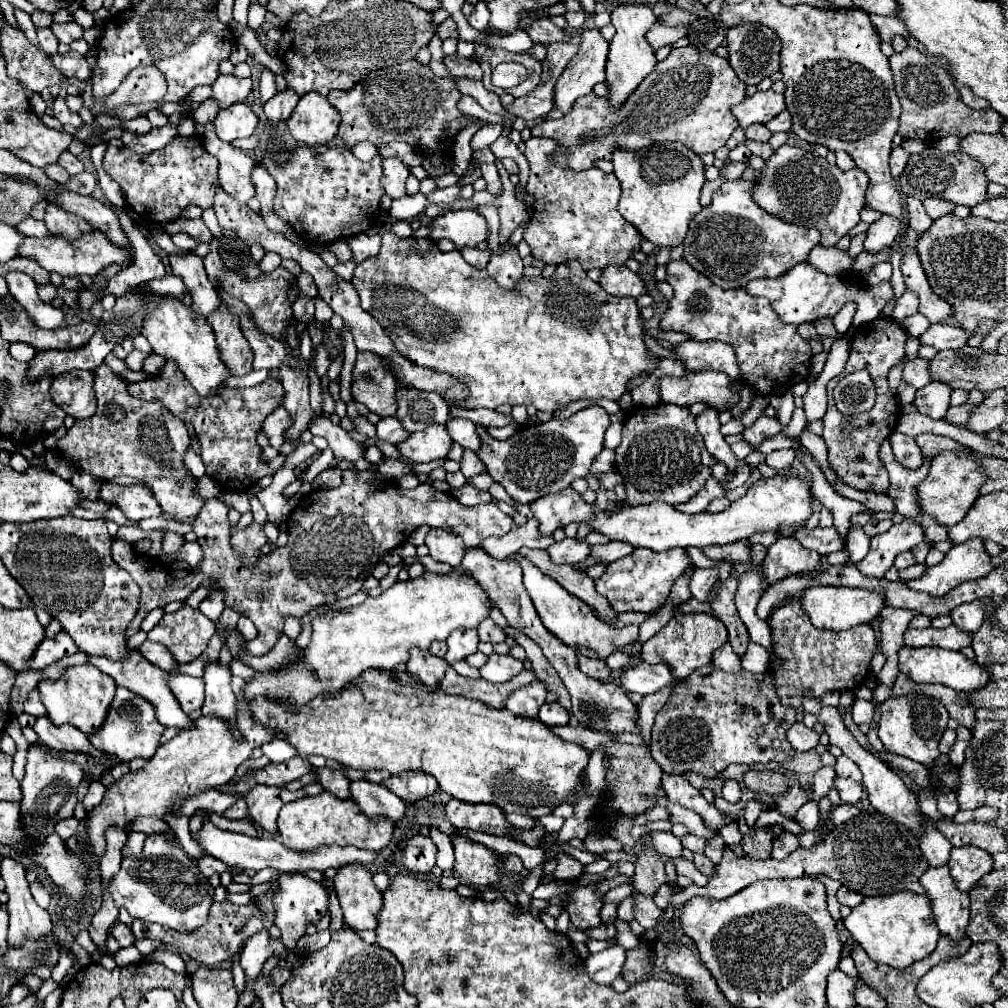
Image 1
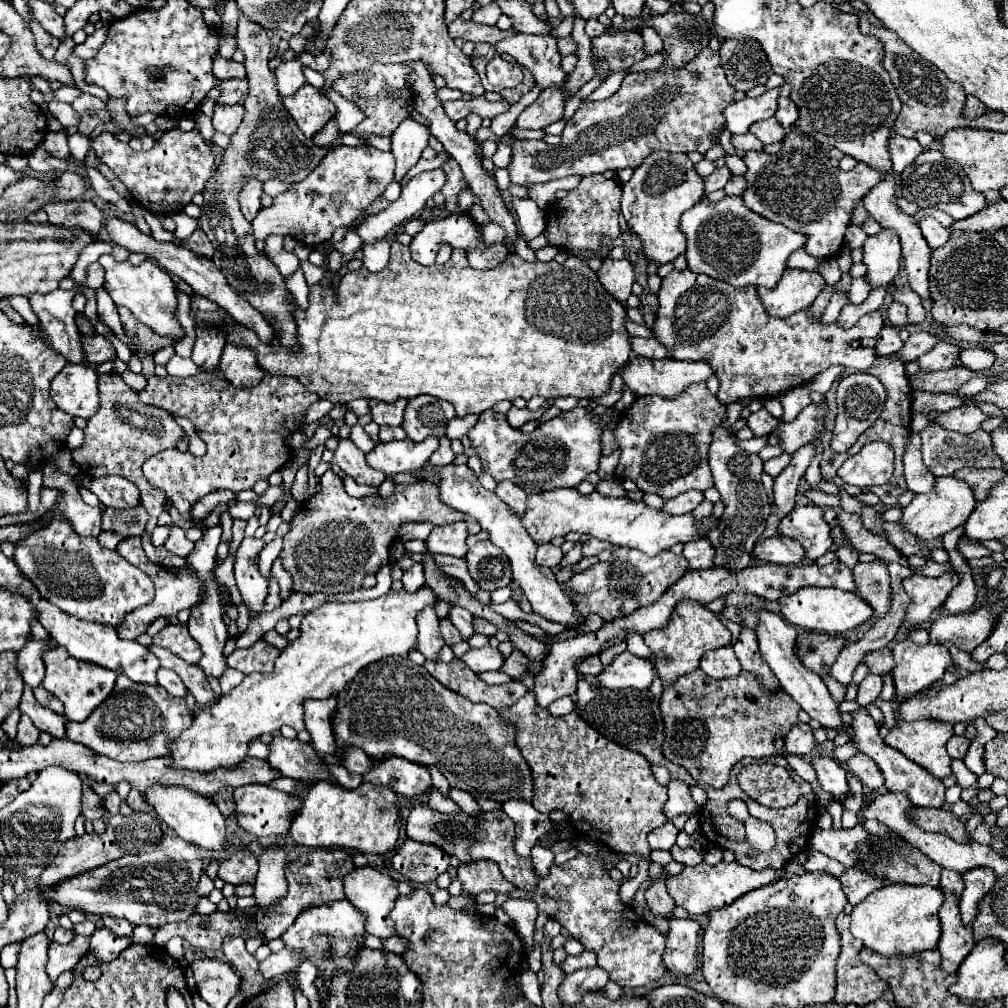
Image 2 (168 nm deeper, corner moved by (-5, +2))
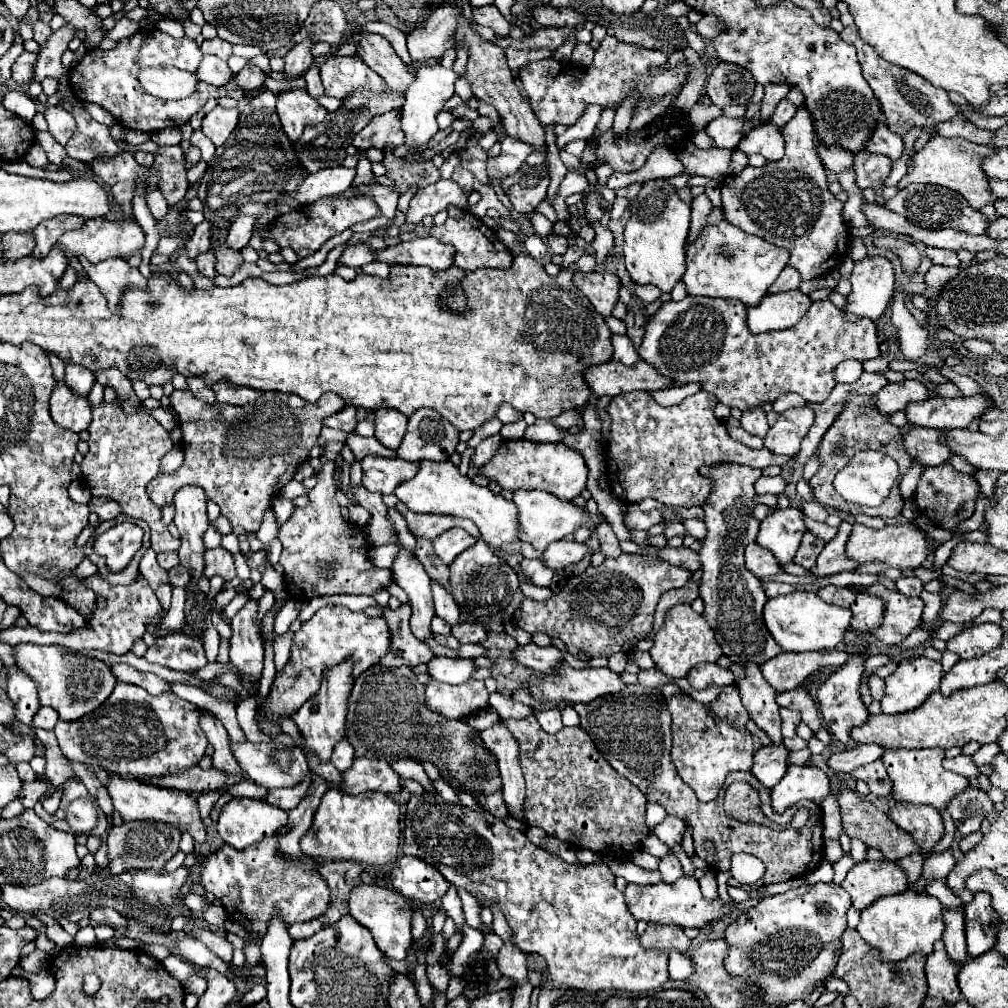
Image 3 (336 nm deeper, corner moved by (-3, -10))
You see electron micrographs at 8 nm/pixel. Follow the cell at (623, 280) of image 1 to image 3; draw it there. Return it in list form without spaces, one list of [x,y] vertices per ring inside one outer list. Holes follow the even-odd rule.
[[[582,273],[578,277],[574,277],[574,283],[578,285],[578,289],[594,303],[596,311],[602,313],[604,317],[608,317],[614,309],[614,305],[618,303],[618,291],[622,287],[620,277],[614,273]]]

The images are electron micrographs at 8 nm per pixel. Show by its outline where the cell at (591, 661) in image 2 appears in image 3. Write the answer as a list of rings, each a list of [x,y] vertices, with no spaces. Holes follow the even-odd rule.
[[[534,643],[520,647],[514,653],[514,659],[518,663],[534,669],[534,671],[540,671],[540,673],[554,673],[556,665],[564,663],[564,657],[562,657],[562,653],[556,647],[552,647],[552,645],[538,647]]]

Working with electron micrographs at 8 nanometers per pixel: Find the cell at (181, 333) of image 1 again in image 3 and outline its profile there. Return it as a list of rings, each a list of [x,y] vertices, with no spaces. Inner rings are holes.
[[[78,257],[78,259],[82,263],[82,267],[86,269],[90,281],[94,281],[96,287],[100,289],[100,293],[106,297],[108,307],[112,311],[116,311],[120,307],[122,295],[128,289],[132,289],[132,287],[142,289],[142,291],[148,289],[148,279],[144,279],[140,275],[140,271],[130,267],[122,257],[112,257],[98,265],[86,261],[86,257]]]

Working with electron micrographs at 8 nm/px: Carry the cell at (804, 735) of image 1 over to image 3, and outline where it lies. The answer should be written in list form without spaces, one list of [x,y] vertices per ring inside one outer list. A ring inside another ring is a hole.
[[[768,745],[762,747],[754,753],[754,765],[752,765],[752,773],[758,777],[758,781],[766,787],[774,787],[780,777],[784,777],[786,769],[788,769],[788,755],[790,749],[786,749],[784,745]]]

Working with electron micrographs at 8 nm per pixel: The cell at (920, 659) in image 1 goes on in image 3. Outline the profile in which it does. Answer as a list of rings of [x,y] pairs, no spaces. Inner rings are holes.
[[[928,657],[900,659],[896,671],[886,677],[886,693],[880,701],[888,715],[912,711],[920,707],[926,697],[940,687],[942,665]]]

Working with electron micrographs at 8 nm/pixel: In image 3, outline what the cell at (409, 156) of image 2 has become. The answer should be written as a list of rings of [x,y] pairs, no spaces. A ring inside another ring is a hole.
[[[434,65],[428,69],[418,69],[414,85],[410,85],[406,93],[406,101],[402,107],[402,131],[406,137],[406,145],[420,147],[426,145],[432,135],[438,131],[436,113],[444,109],[444,99],[450,99],[454,95],[454,83],[460,75],[452,69],[444,69],[442,65]]]

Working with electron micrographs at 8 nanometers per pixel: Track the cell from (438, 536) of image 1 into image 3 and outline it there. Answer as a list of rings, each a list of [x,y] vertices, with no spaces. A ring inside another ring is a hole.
[[[454,527],[454,529],[442,533],[440,537],[436,537],[432,543],[434,543],[434,551],[442,559],[442,563],[452,565],[452,561],[456,559],[456,555],[460,555],[464,549],[468,549],[476,541],[462,527]]]

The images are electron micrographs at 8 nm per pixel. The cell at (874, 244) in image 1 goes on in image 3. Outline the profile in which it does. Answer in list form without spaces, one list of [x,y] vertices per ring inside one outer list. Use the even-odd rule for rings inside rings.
[[[864,257],[858,261],[850,275],[852,293],[848,295],[846,315],[850,319],[868,317],[876,321],[894,293],[894,269],[886,257]]]

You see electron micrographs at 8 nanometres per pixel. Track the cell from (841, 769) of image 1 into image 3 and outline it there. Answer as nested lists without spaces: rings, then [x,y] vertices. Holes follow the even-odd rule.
[[[874,761],[874,763],[870,763],[870,765],[858,767],[858,769],[854,769],[850,775],[852,775],[852,779],[856,779],[856,781],[868,783],[870,791],[872,791],[876,797],[886,797],[886,795],[892,793],[890,777],[888,777],[886,767],[882,765],[882,761]]]

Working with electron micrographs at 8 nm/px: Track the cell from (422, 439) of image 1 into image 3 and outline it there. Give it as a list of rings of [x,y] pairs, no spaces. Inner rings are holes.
[[[364,457],[362,459],[362,471],[364,471],[362,485],[368,491],[390,495],[400,483],[410,481],[418,473],[418,467],[420,463],[404,461],[400,457],[394,457],[394,459]]]

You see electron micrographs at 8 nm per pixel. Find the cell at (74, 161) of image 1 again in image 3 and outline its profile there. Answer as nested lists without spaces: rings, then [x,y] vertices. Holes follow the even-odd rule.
[[[38,143],[34,145],[34,149],[30,149],[30,153],[26,153],[24,159],[26,159],[32,167],[40,167],[40,169],[48,169],[48,165],[50,165],[50,161],[48,161],[44,149],[40,149]]]

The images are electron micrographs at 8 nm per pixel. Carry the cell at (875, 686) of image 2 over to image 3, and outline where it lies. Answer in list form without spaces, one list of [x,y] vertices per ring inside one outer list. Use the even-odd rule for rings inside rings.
[[[870,675],[868,687],[870,687],[872,699],[874,699],[874,701],[880,701],[880,697],[884,695],[884,679],[880,679],[878,675]]]

